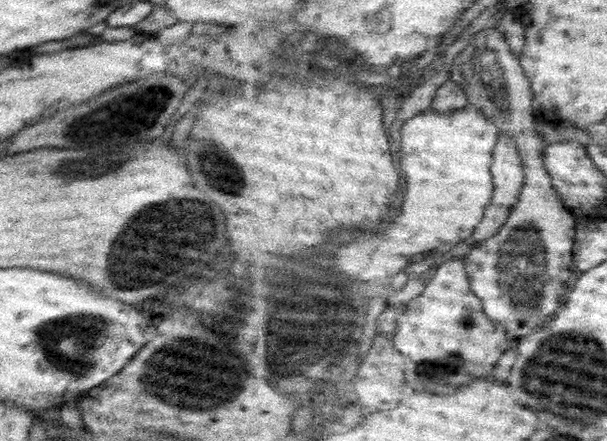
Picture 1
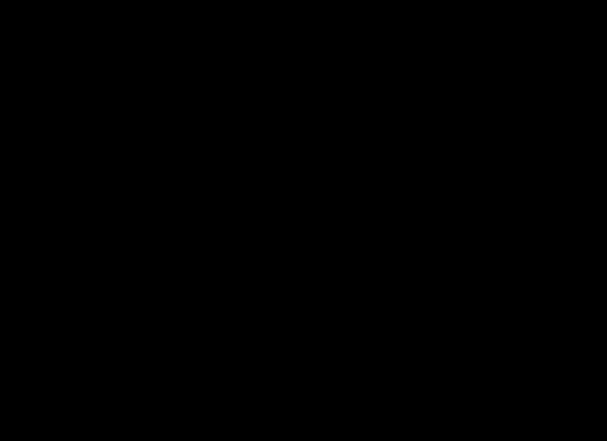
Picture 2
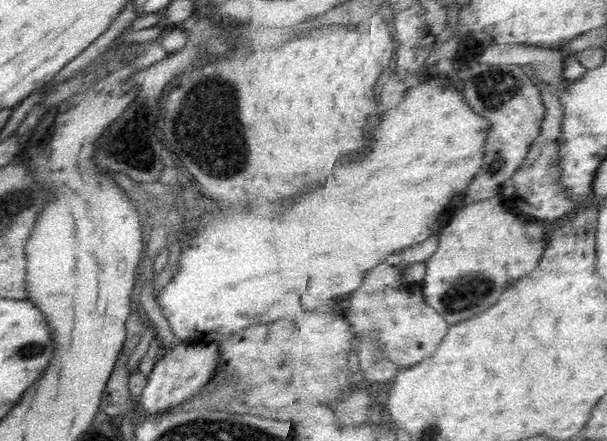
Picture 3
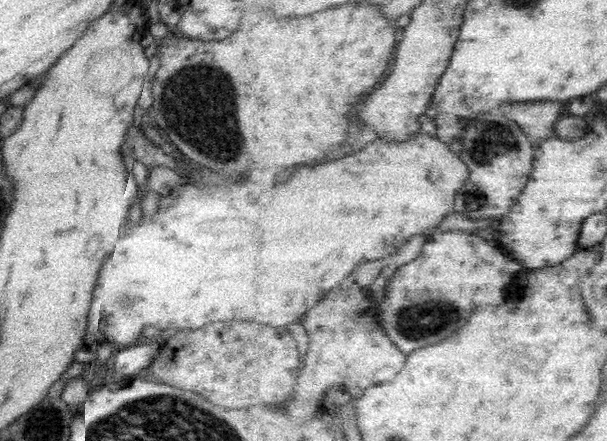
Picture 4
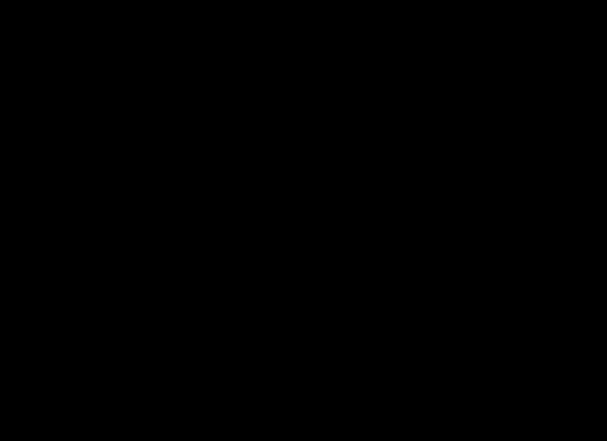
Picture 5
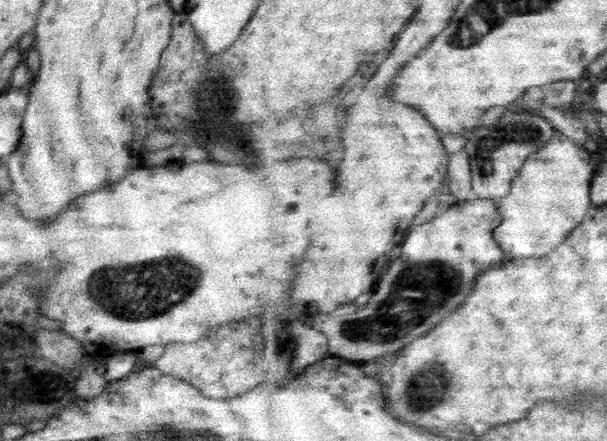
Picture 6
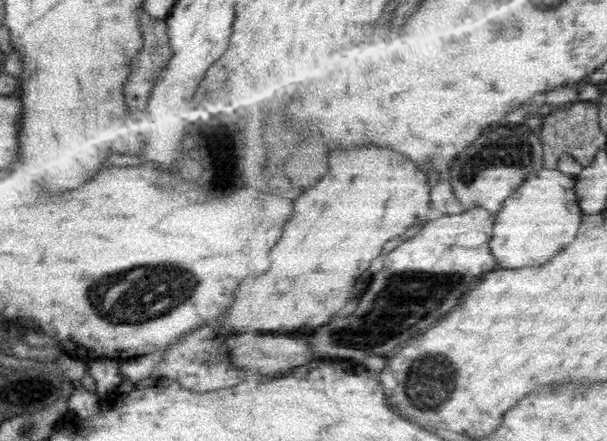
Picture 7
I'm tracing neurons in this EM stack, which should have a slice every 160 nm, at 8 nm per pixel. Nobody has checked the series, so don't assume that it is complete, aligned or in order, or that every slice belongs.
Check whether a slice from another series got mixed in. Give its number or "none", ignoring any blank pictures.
none

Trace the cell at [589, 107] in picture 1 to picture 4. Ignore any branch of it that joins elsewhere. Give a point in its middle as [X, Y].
[522, 40]

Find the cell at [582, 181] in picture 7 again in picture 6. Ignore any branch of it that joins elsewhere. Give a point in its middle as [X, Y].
[605, 188]

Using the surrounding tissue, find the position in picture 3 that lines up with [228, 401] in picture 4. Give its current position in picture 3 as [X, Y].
[268, 413]

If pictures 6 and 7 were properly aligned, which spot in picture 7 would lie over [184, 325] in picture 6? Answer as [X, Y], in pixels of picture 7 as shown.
[168, 330]

